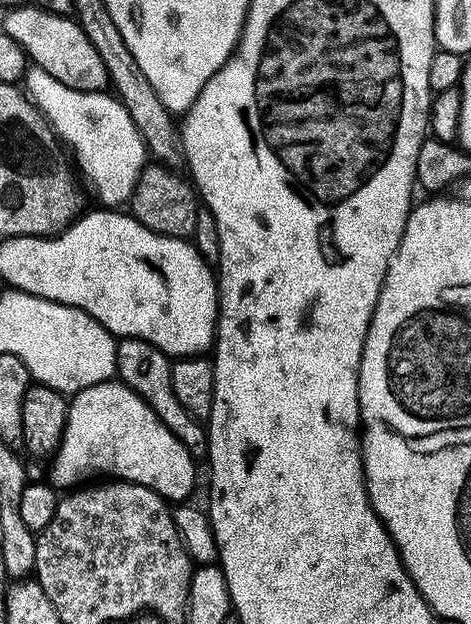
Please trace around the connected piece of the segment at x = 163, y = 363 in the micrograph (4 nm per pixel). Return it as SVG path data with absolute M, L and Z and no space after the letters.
M122 337L116 343L116 371L122 383L138 392L152 410L158 414L158 418L168 430L173 433L192 456L201 458L207 451L207 433L204 425L191 412L185 410L177 396L173 392L172 361L166 353L160 351L155 344L135 337Z

